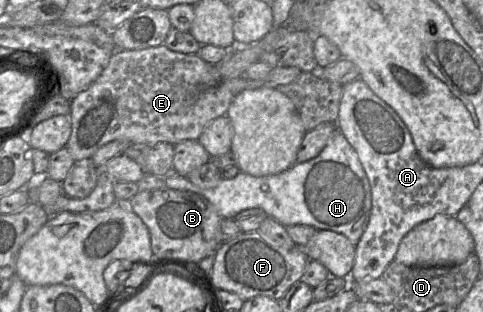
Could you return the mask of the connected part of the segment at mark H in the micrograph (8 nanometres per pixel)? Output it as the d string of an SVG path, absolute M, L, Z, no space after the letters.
M340 131L315 158L296 162L278 174L256 177L240 171L232 179L222 179L214 188L201 188L173 168L166 177L166 187L205 197L222 218L234 219L244 210L260 208L285 227L300 224L331 230L347 237L354 246L366 229L372 207L368 177L357 152Z

